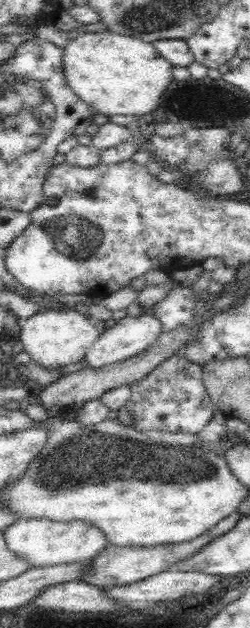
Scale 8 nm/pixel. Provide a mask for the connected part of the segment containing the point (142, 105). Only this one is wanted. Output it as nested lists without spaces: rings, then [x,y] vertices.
[[[79,31],[78,36],[71,39],[63,49],[61,67],[68,88],[84,103],[100,113],[101,117],[150,113],[158,107],[161,95],[165,93],[166,87],[170,87],[170,81],[174,81],[171,73],[173,65],[166,61],[150,42],[108,31]]]

